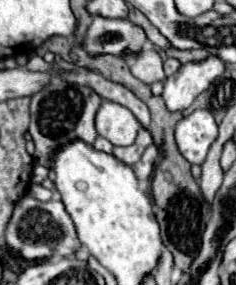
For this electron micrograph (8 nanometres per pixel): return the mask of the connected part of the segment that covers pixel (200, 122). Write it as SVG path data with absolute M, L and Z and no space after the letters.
M194 110L192 114L184 116L178 124L176 124L176 144L178 144L178 150L180 154L190 162L190 164L202 164L206 154L208 154L208 148L210 144L216 140L218 136L218 126L216 126L216 120L210 112L206 110Z

